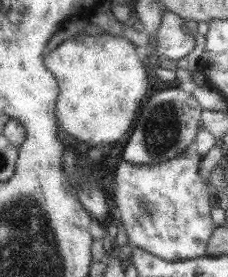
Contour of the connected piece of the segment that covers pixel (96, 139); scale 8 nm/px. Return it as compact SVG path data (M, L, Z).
M78 34L46 51L43 62L58 87L56 127L76 141L88 147L118 142L134 124L143 105L148 77L144 57L127 39L110 34Z

